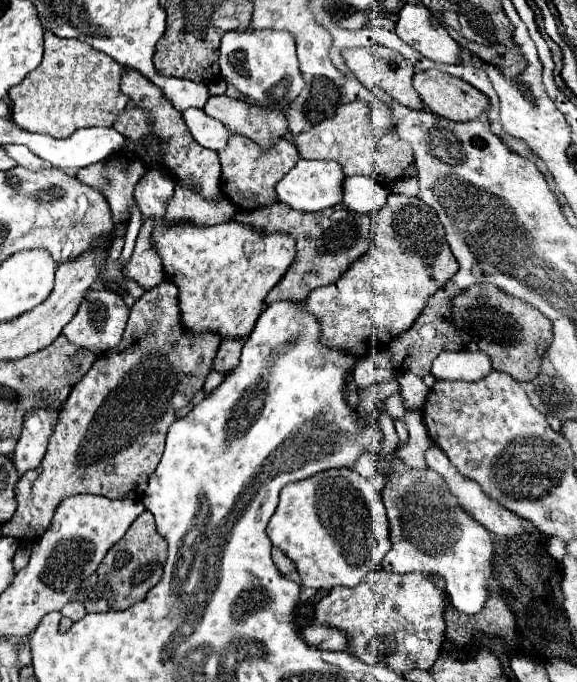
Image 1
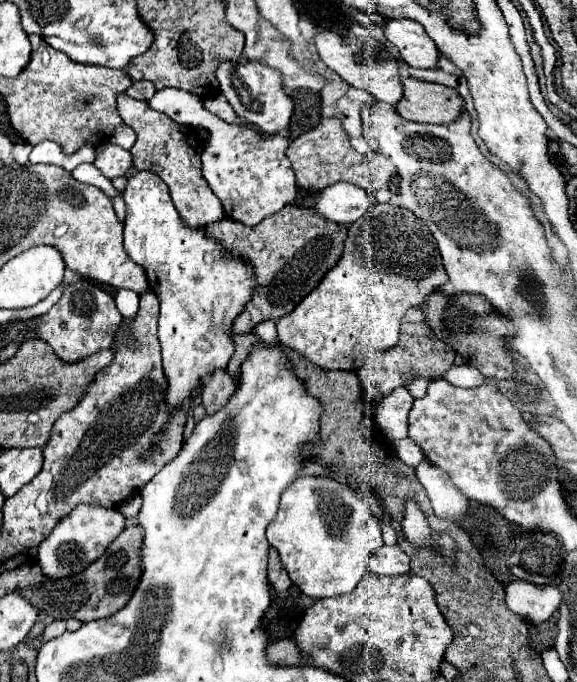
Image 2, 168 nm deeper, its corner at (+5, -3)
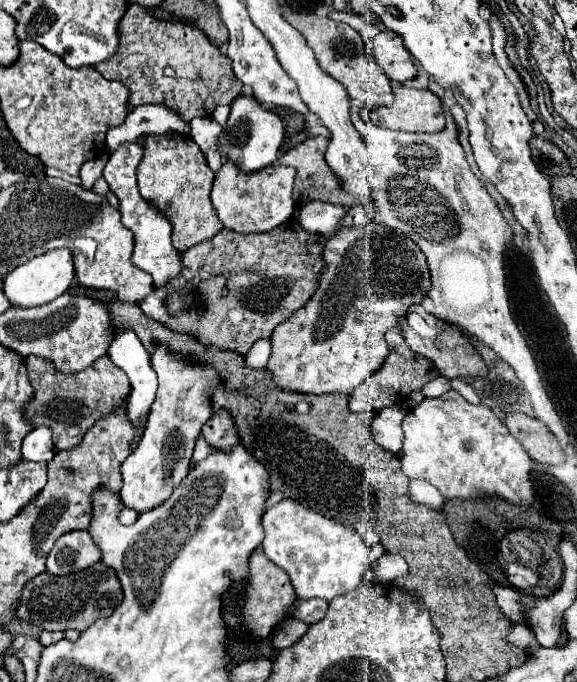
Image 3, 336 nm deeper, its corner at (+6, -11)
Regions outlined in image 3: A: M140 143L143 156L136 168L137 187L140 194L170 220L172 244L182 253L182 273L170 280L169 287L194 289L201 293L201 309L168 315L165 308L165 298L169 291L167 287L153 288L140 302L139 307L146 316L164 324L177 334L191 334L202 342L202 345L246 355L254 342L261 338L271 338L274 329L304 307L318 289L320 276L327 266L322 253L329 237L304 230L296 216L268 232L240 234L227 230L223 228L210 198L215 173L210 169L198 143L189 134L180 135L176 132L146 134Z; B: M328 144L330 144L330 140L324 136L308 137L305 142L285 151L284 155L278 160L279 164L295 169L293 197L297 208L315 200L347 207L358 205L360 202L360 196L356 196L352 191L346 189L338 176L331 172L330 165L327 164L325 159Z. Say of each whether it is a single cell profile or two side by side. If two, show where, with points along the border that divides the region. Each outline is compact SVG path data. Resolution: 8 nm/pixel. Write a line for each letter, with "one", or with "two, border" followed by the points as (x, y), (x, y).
A: two, border (223, 229), (220, 229), (208, 239), (204, 239), (200, 243), (189, 247), (182, 253)
B: one

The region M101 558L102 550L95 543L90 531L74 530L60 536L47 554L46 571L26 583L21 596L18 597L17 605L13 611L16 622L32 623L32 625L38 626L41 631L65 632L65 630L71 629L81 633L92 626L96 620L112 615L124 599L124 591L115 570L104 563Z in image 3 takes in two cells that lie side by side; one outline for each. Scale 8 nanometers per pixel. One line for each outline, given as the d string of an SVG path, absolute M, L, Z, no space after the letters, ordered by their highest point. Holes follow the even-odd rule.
M74 530L56 540L47 554L46 572L54 576L69 575L93 566L102 558L102 550L90 531Z
M102 559L93 566L78 572L54 576L49 572L36 575L25 584L21 596L18 597L13 615L16 622L26 621L38 626L41 631L87 630L96 620L104 619L117 610L124 599L124 591L120 579L110 566Z

